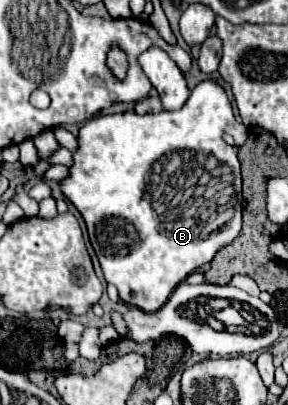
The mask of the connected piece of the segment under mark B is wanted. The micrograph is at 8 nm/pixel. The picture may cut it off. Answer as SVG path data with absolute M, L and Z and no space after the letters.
M203 81L177 111L101 115L81 127L79 149L73 155L75 163L61 189L87 223L105 281L117 287L125 303L149 313L159 311L189 273L209 263L221 247L239 235L243 209L239 159L237 151L223 141L225 127L231 121L235 117L223 87L213 81Z

